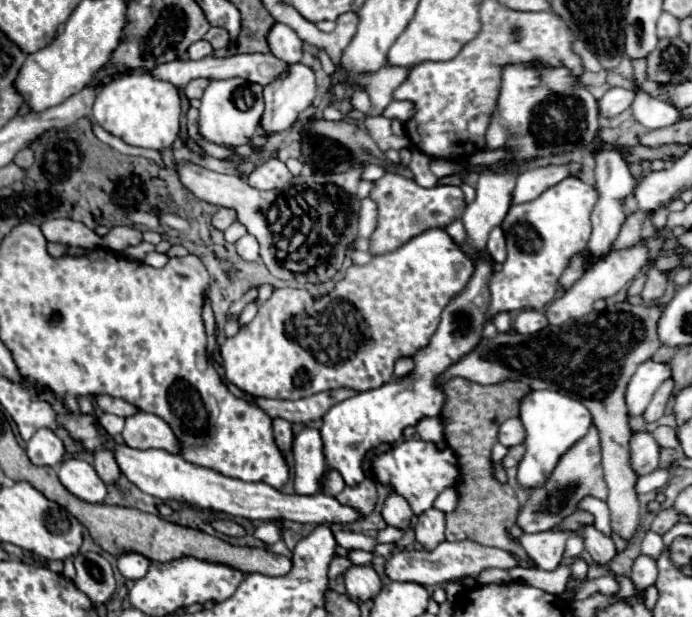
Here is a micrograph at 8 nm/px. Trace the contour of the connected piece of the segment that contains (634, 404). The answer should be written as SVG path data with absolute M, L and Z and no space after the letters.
M642 362L626 388L626 406L630 416L640 416L652 400L658 386L670 378L670 366L660 362Z

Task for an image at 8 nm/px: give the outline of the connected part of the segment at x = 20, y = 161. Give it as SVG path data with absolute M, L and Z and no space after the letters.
M26 146L26 148L22 148L22 150L16 154L14 162L16 162L18 166L24 166L24 168L32 166L32 162L34 162L34 148L32 148L32 146Z

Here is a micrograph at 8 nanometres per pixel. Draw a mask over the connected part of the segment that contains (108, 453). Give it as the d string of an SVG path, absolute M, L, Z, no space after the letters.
M100 448L94 452L94 470L100 474L100 478L104 478L106 484L114 482L120 476L112 448Z

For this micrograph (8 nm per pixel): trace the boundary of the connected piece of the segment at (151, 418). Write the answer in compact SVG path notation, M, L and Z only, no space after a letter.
M140 412L140 414L134 414L132 418L126 418L122 440L126 446L136 450L158 448L170 454L180 454L184 448L182 440L172 432L168 422L148 412Z

